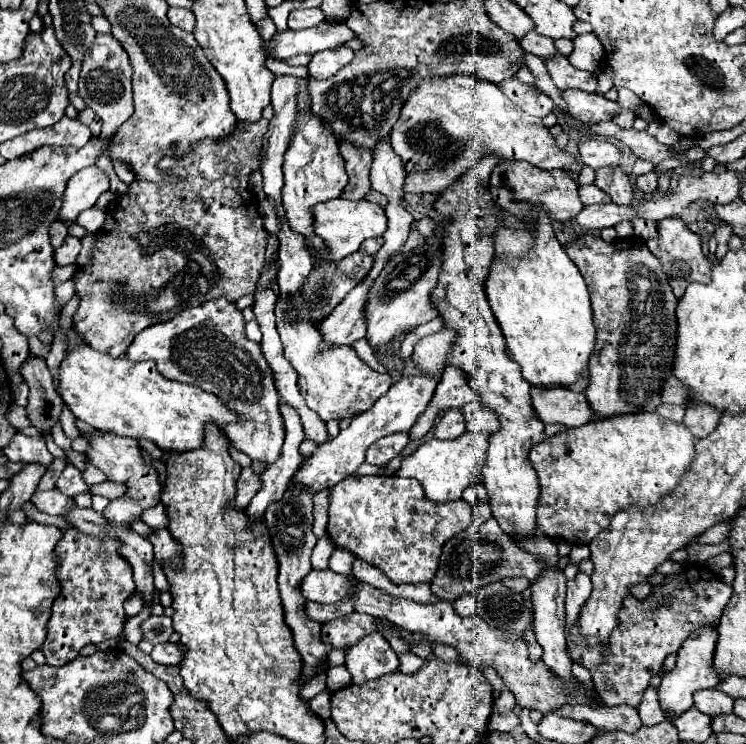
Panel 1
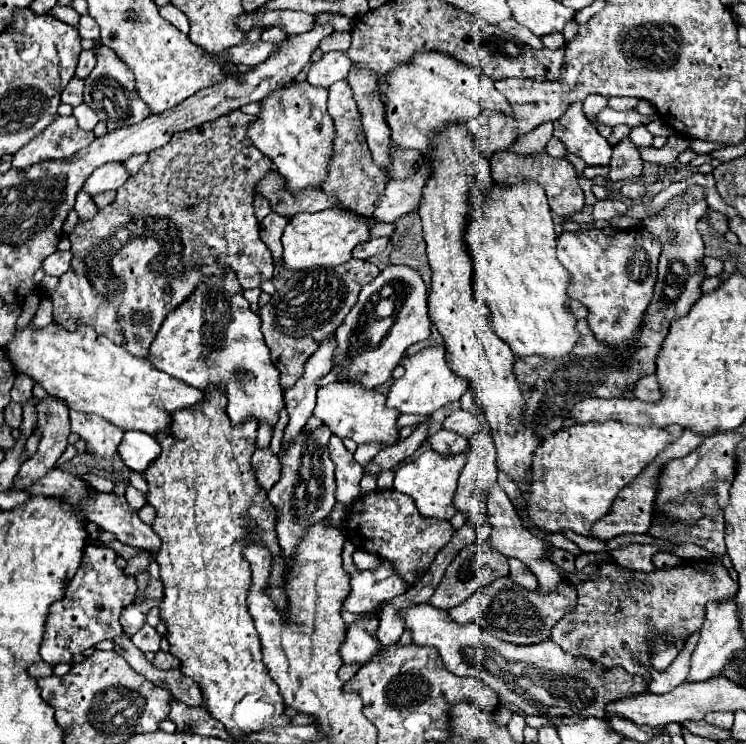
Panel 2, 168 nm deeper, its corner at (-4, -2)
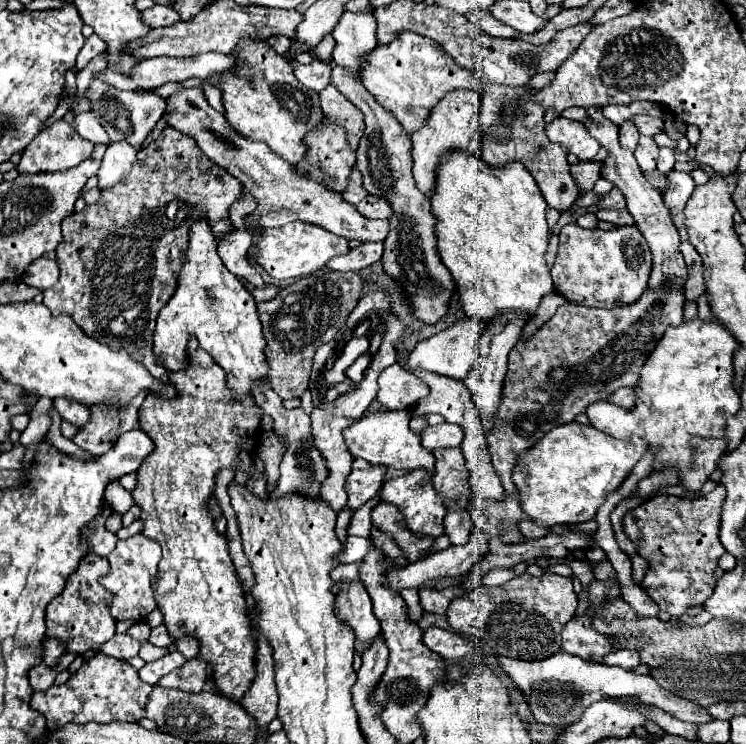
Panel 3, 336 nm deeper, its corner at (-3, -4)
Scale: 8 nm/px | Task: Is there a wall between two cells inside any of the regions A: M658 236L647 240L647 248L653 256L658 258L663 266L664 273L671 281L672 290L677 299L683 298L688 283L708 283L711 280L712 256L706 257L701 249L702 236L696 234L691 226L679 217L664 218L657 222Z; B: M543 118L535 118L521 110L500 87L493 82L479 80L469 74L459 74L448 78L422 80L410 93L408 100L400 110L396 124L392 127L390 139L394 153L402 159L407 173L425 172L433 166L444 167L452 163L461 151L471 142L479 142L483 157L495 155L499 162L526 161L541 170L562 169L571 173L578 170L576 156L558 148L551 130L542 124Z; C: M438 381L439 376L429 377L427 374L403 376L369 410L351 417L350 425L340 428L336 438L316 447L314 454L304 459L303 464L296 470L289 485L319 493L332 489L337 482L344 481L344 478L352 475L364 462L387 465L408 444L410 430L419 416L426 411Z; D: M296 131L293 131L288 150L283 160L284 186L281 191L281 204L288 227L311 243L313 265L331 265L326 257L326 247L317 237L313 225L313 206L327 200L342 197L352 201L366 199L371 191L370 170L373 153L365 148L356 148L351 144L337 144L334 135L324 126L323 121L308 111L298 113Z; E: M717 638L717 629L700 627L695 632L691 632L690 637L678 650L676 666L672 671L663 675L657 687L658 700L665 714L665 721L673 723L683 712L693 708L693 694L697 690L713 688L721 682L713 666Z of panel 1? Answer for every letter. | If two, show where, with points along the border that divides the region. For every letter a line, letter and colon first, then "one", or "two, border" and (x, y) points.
A: one
B: one
C: two, border (408, 435), (396, 432), (376, 440), (365, 452), (365, 461)
D: two, border (340, 146), (338, 151), (344, 160), (344, 168), (348, 178), (341, 190), (341, 196)
E: one

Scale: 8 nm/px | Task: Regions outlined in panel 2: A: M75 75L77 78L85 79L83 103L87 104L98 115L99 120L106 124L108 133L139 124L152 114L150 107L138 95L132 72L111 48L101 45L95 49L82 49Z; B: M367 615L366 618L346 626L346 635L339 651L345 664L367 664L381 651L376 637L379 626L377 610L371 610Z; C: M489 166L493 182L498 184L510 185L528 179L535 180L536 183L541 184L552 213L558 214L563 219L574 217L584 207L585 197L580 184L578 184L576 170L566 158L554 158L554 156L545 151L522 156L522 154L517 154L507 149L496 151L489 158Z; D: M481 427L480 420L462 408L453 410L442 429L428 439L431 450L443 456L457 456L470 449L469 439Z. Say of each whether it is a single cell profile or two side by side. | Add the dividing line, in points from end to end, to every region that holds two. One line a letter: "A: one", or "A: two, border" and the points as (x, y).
A: two, border (95, 49), (95, 66), (85, 79)
B: one
C: one
D: two, border (442, 429), (455, 431), (469, 438)

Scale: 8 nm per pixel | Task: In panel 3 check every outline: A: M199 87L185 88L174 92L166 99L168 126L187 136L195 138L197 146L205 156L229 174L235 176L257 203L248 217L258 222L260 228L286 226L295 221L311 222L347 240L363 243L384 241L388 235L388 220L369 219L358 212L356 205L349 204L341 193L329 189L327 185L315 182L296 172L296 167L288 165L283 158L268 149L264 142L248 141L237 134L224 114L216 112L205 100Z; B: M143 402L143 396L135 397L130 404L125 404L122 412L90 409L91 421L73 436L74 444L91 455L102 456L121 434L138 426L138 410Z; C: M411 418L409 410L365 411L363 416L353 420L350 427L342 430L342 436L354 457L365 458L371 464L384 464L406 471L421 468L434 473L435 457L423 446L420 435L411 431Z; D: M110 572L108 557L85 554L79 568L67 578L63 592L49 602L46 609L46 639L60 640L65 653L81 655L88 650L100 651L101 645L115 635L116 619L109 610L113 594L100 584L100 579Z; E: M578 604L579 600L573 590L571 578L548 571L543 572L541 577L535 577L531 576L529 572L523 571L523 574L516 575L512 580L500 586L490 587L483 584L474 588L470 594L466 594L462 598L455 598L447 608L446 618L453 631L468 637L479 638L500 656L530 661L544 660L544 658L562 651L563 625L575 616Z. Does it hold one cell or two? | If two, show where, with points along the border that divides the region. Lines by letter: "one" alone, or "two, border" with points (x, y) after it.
A: one
B: one
C: one
D: one
E: one

